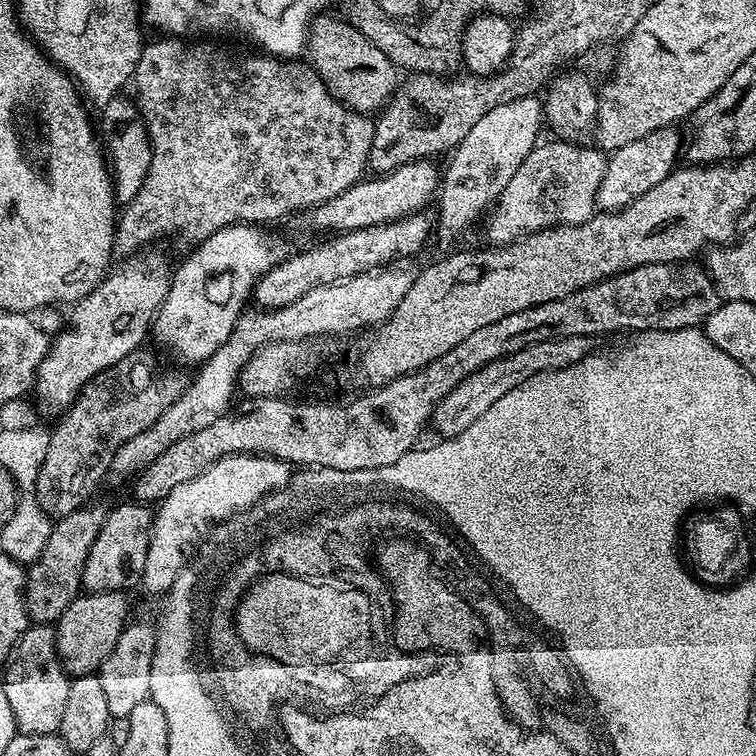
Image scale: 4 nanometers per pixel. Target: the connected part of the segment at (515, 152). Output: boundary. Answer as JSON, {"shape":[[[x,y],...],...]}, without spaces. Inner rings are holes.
{"shape":[[[535,95],[523,96],[514,102],[494,106],[494,110],[482,114],[482,118],[478,118],[478,122],[474,122],[470,134],[466,134],[466,138],[462,138],[460,145],[453,148],[447,157],[447,160],[449,159],[448,169],[446,167],[443,169],[438,192],[440,224],[438,220],[434,228],[435,239],[440,239],[444,244],[454,243],[459,238],[460,231],[467,224],[472,223],[484,207],[487,209],[489,205],[499,200],[506,182],[510,182],[510,178],[514,178],[518,166],[522,166],[522,162],[526,162],[526,154],[530,154],[530,150],[536,147],[538,143],[536,135],[539,134],[540,128],[542,129],[542,104]]]}

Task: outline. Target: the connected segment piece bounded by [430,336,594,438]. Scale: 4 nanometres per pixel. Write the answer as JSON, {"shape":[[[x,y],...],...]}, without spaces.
{"shape":[[[562,336],[554,340],[539,340],[536,344],[518,350],[513,356],[503,356],[482,366],[437,402],[436,409],[432,411],[431,427],[436,427],[441,432],[439,435],[444,438],[462,434],[462,430],[466,430],[470,422],[482,418],[482,414],[486,414],[486,410],[490,410],[490,406],[494,406],[498,398],[510,394],[514,386],[522,386],[522,382],[534,378],[539,372],[553,372],[556,368],[577,364],[593,351],[592,344],[593,341],[587,336]]]}

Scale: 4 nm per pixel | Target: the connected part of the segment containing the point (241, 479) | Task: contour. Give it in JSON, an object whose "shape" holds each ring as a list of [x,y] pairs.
{"shape":[[[241,454],[224,456],[214,462],[214,466],[198,474],[198,478],[190,478],[190,482],[182,482],[182,486],[174,486],[168,497],[159,501],[152,518],[142,588],[148,592],[167,593],[168,588],[174,586],[174,578],[186,564],[185,557],[180,557],[180,551],[191,544],[199,545],[205,539],[209,531],[208,520],[223,522],[229,516],[235,516],[275,490],[285,488],[293,475],[293,469],[284,460],[259,454]]]}

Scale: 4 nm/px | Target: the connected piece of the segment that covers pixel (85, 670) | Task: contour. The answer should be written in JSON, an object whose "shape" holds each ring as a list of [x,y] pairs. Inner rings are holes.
{"shape":[[[90,592],[74,598],[70,606],[56,621],[56,655],[69,677],[96,674],[110,652],[118,643],[118,638],[129,623],[128,600],[124,592]]]}

